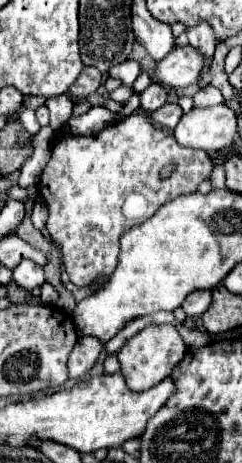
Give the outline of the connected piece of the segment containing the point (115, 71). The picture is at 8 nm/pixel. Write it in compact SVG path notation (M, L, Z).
M128 60L128 62L124 62L124 64L118 64L118 66L110 68L108 74L110 74L112 78L118 78L118 80L122 82L122 86L132 88L136 76L140 74L140 64L138 64L136 60Z

